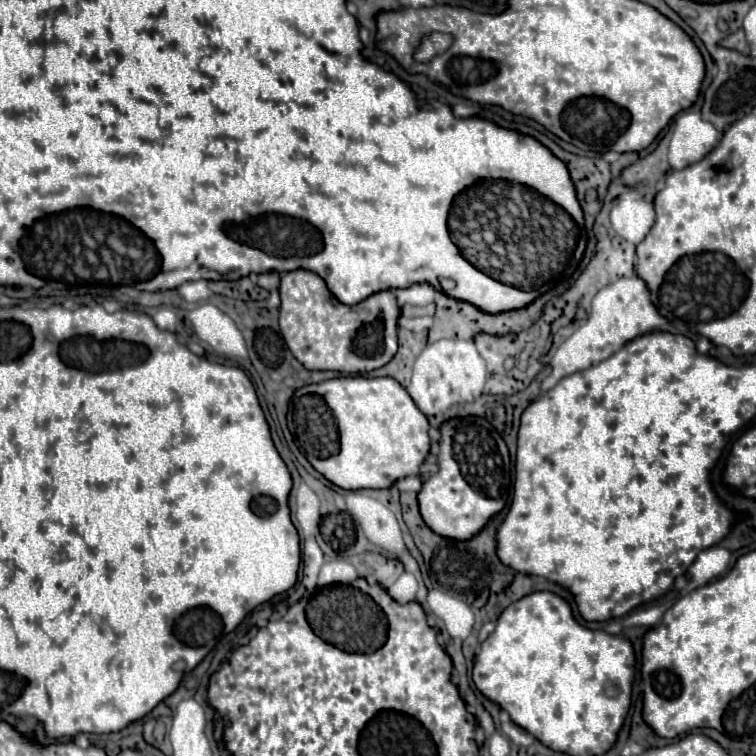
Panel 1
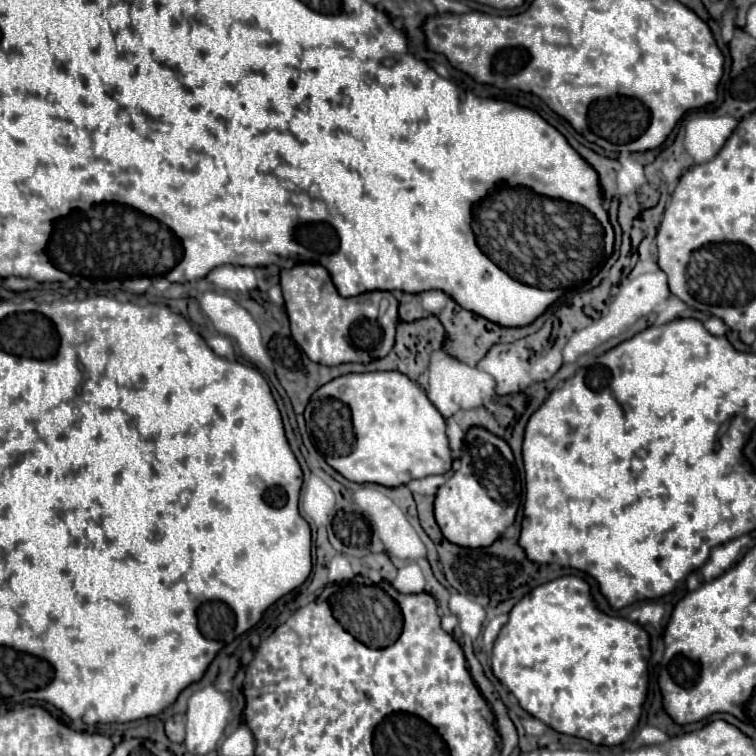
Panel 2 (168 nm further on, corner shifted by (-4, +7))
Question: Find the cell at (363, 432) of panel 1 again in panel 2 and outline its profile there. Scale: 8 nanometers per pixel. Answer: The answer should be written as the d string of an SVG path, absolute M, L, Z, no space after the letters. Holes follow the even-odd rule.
M400 371L348 373L336 377L318 391L314 391L312 399L304 409L304 419L312 435L314 447L324 457L324 461L354 483L378 483L386 487L400 487L412 479L446 473L452 465L444 417L430 403L424 389L418 387L418 383L412 383Z

